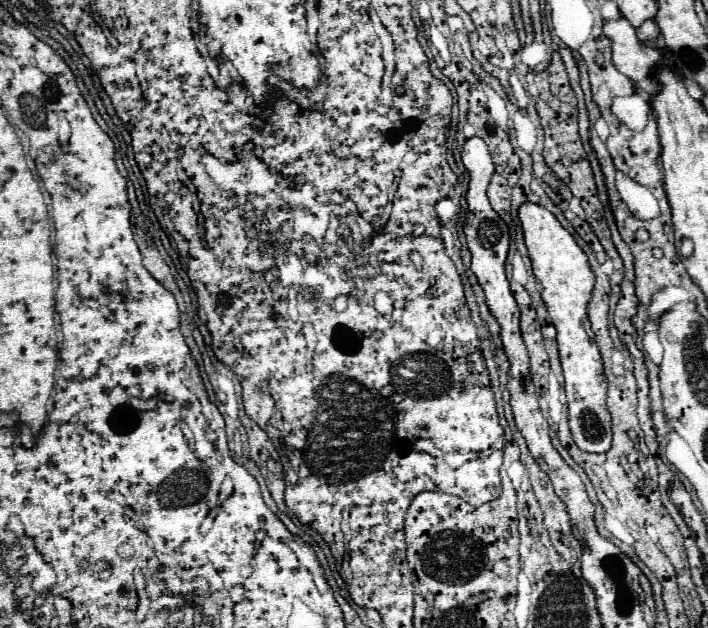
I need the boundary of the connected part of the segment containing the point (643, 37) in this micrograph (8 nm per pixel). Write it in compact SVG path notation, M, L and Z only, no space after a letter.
M645 21L637 29L637 37L639 37L641 43L645 43L649 47L657 47L657 43L659 43L659 29L657 29L655 21Z

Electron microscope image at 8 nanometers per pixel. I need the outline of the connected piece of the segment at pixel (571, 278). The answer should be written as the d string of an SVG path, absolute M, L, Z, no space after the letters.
M523 203L519 207L523 223L525 245L533 263L535 277L543 283L543 303L557 329L557 343L561 365L565 373L565 391L569 403L569 427L573 441L581 451L605 453L611 449L611 415L607 411L607 379L603 375L603 361L595 343L595 333L587 317L595 275L591 271L585 251L577 245L575 237L559 223L559 219L541 205Z

